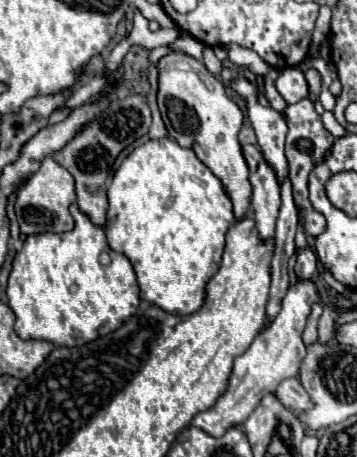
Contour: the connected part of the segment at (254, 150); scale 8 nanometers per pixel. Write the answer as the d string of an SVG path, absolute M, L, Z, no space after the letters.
M244 144L244 146L242 146L242 152L244 152L244 158L246 158L246 162L248 162L248 168L250 168L250 172L254 172L254 170L258 168L258 162L262 160L262 154L260 154L258 146Z

